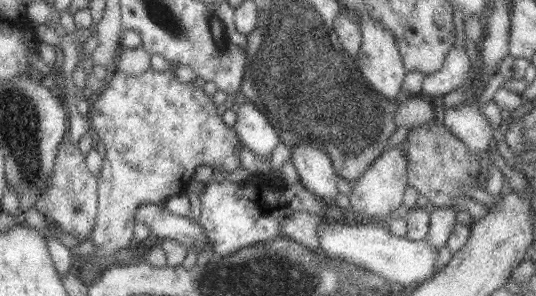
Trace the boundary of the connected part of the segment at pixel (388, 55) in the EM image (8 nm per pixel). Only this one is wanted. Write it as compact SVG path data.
M369 16L357 19L359 27L360 45L356 58L356 66L362 74L362 79L385 100L399 101L400 86L406 71L402 67L402 59L398 53L394 36Z

